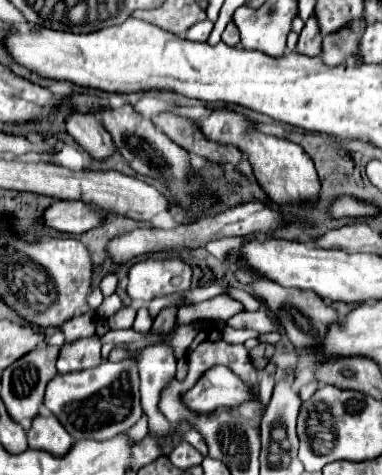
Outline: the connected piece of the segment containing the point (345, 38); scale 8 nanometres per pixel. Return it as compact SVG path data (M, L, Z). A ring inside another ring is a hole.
M361 18L359 34L351 34L351 28L341 28L333 32L331 36L323 38L323 50L321 60L327 66L339 66L343 62L355 62L361 64L359 58L359 40L365 32L365 18Z

